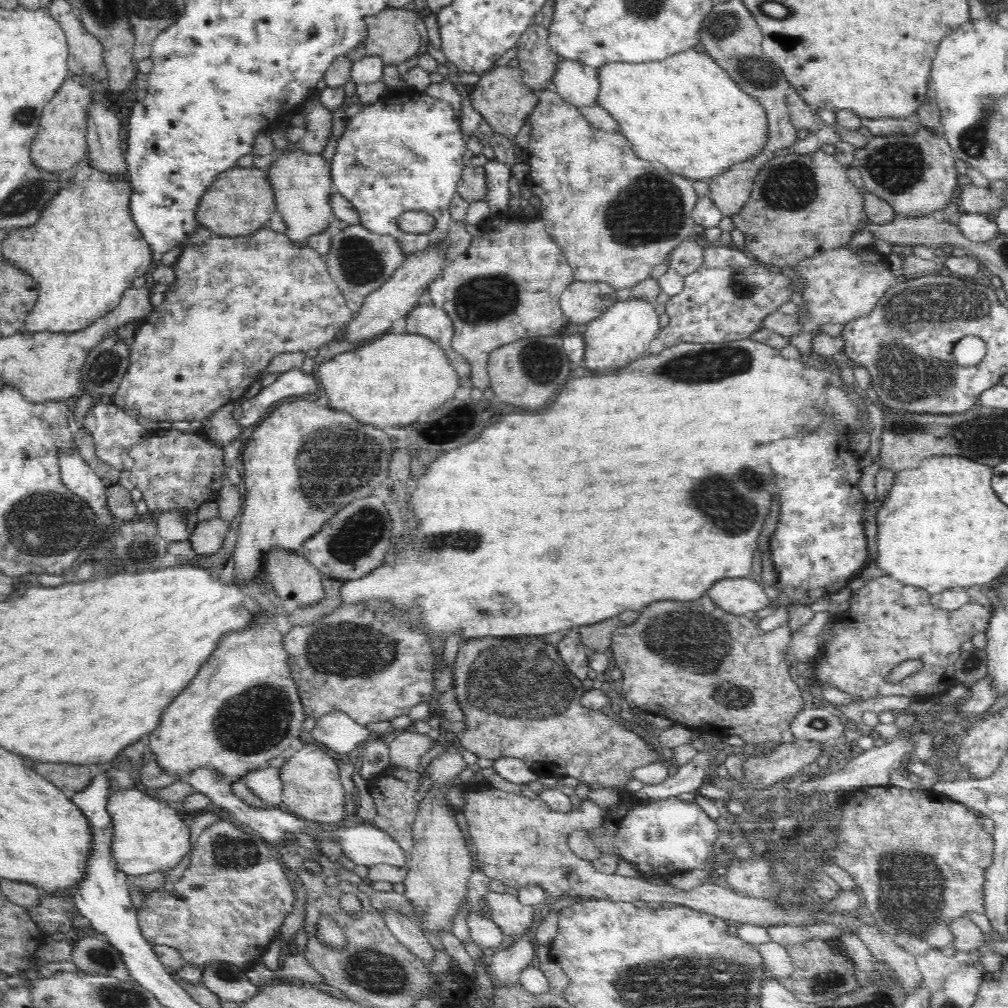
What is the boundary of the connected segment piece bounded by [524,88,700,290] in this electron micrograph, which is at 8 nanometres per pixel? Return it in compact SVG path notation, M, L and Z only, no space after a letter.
M553 88L543 89L537 91L538 102L534 110L528 115L527 121L530 122L531 135L529 136L529 143L526 154L524 154L524 162L530 166L530 176L528 176L528 184L534 187L529 189L532 191L533 196L538 196L540 204L534 206L537 217L544 223L547 234L549 234L554 242L561 248L563 255L567 258L568 264L571 266L574 280L582 282L604 282L609 284L616 290L621 288L630 288L641 283L643 280L652 276L652 269L658 264L667 263L668 256L680 242L689 240L695 234L694 228L696 223L691 217L694 210L696 201L699 200L692 183L694 180L687 179L683 176L674 176L670 172L666 172L666 168L658 162L646 162L640 160L638 156L632 152L630 142L616 132L605 131L595 126L592 126L586 118L582 116L579 108L576 105L570 104L565 98L562 98Z

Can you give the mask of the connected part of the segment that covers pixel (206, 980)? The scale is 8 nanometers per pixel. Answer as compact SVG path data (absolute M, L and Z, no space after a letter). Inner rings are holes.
M212 961L204 966L200 982L221 1001L238 1004L252 998L260 989L248 979L245 972L224 961Z

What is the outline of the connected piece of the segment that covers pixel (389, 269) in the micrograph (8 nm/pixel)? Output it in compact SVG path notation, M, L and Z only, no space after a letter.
M350 225L332 238L330 250L324 255L328 272L342 293L347 307L356 313L364 298L378 290L400 268L406 255L396 238L379 235L362 225Z

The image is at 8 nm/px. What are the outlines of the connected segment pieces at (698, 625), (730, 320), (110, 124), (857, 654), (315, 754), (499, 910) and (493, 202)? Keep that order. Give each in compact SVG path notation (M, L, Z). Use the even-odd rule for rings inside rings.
M704 594L696 600L662 600L642 608L632 624L621 625L613 632L609 653L623 678L618 690L626 707L638 707L654 716L662 714L674 723L693 728L697 734L736 735L744 743L790 744L797 740L790 732L790 722L809 701L799 687L801 682L790 669L791 636L792 629L788 625L764 632L757 627L757 620L726 612ZM672 628L676 628L678 636L674 636ZM648 644L658 644L658 650L652 652Z
M705 244L703 250L703 263L692 274L685 276L684 288L671 296L665 303L665 312L669 316L669 323L661 328L657 339L664 348L680 343L725 343L746 339L754 331L763 328L761 322L771 312L788 302L794 292L793 281L779 270L760 263L751 257L744 249L734 249L728 246L716 246Z
M100 102L90 103L86 114L90 164L99 171L126 176L127 162L122 154L124 143L120 140L122 123L112 110Z
M890 575L864 583L859 589L851 592L847 612L837 614L837 620L834 620L835 623L830 629L830 638L819 646L819 653L807 662L805 668L810 677L819 684L828 682L838 690L852 694L856 702L868 700L876 694L882 696L902 694L913 699L914 702L946 694L951 685L956 683L955 662L961 653L960 646L970 641L974 635L986 632L995 607L992 605L984 607L971 601L958 610L947 611L934 606L929 596L926 589L895 581ZM912 658L922 660L924 667L917 674L906 676L900 682L888 682L890 672L904 660L912 660Z
M311 743L304 744L303 749L294 754L287 754L287 759L279 768L284 809L320 826L334 827L346 815L346 793L340 783L338 767L338 762L329 753Z
M488 892L484 895L486 905L480 909L484 915L492 918L492 923L498 924L505 936L522 936L532 932L534 910L524 906L512 894Z
M496 160L488 161L483 167L488 189L485 201L489 204L493 213L508 210L508 201L512 197L508 189L511 168Z

